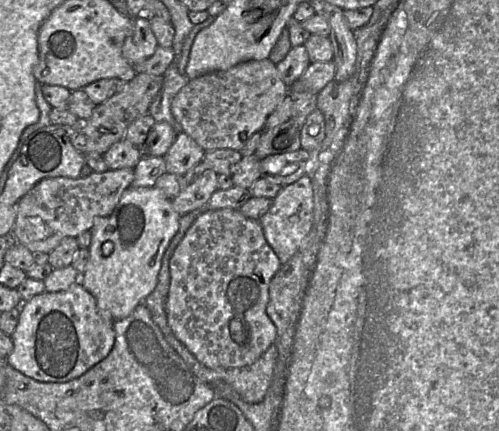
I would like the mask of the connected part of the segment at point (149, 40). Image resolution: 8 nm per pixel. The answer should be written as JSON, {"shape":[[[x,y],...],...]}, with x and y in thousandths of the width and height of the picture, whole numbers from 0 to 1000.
{"shape":[[[273,39],[267,49],[265,77],[246,102],[248,135],[265,153],[271,153],[303,132],[315,109],[315,90],[303,67],[301,46]]]}

